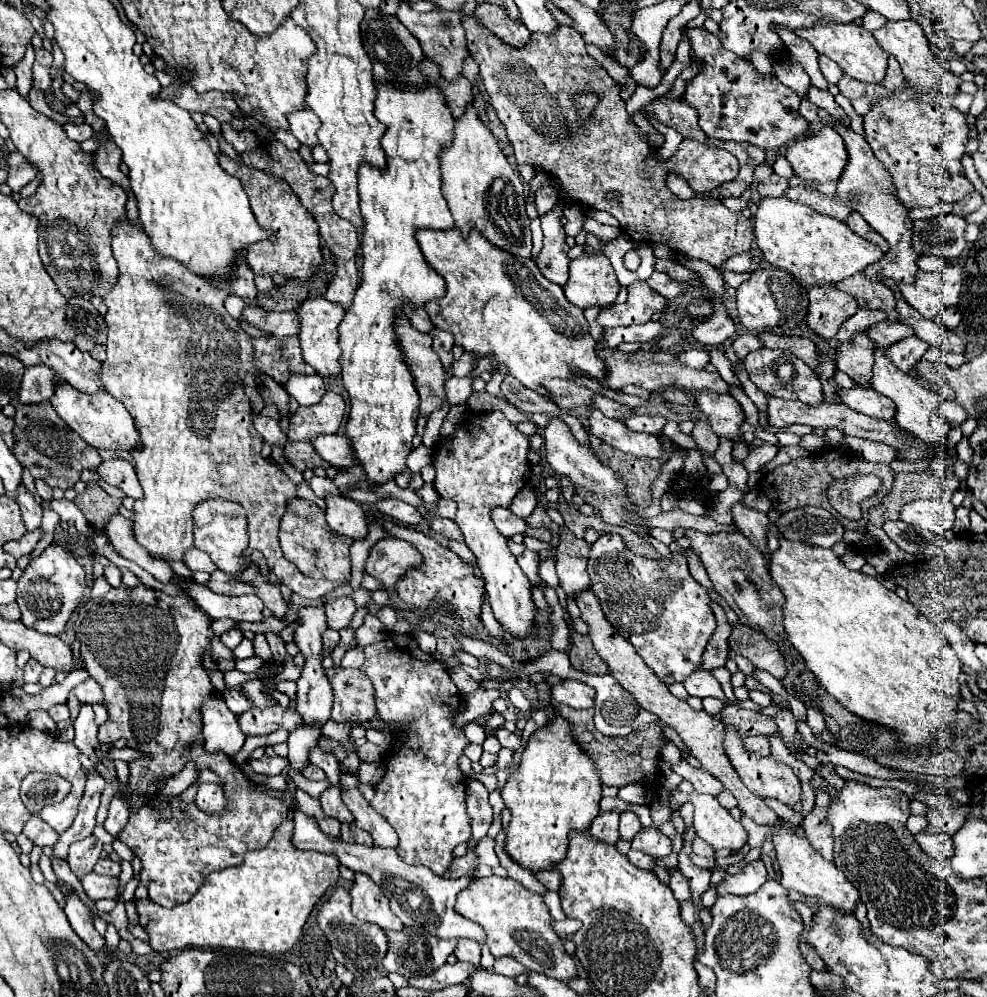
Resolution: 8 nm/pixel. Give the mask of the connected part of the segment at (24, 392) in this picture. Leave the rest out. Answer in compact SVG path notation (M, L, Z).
M32 365L26 369L22 379L22 389L18 393L18 401L22 403L40 403L52 397L54 383L58 375L46 365Z

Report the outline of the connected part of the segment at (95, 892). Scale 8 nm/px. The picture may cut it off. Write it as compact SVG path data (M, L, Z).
M88 873L86 877L80 879L84 893L88 899L98 901L98 899L114 899L118 891L118 879L116 877L102 877L96 873Z

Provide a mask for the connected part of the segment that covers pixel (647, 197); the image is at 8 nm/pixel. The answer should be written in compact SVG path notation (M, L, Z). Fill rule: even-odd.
M474 15L462 17L462 27L468 39L468 51L480 67L480 75L484 77L486 93L490 95L490 103L498 113L498 119L506 127L508 139L514 147L516 163L542 167L548 175L554 177L556 185L562 185L562 193L570 203L580 207L606 211L620 221L624 233L636 243L664 243L676 255L702 259L712 267L718 267L732 255L740 255L752 249L752 221L738 211L730 211L718 199L690 199L682 201L674 197L672 191L664 185L668 173L680 173L696 193L706 193L716 189L722 183L732 181L738 175L738 161L732 153L712 147L694 139L684 139L678 145L678 153L668 161L662 161L654 143L650 143L648 133L644 133L628 115L626 103L620 97L618 83L602 69L588 53L582 41L582 35L572 27L558 27L554 33L532 33L526 47L512 47L496 37L490 29L486 29ZM580 93L596 93L600 97L598 105L592 109L592 115L580 127L578 107L574 97ZM608 193L618 193L616 201L608 201Z

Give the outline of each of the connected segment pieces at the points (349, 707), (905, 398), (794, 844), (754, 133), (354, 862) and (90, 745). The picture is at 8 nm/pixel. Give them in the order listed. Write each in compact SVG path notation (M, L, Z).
M328 669L334 689L334 721L370 721L376 715L372 683L360 669Z
M874 345L874 367L872 367L872 389L876 389L878 393L890 397L896 405L896 423L914 433L916 437L920 437L922 441L926 441L928 445L940 443L942 447L946 445L946 437L950 433L950 423L948 419L942 415L940 411L940 395L928 391L926 387L922 387L918 381L914 381L914 377L910 377L908 373L902 373L886 355L884 355L884 347Z
M742 815L740 821L748 829L748 845L752 849L762 849L766 839L772 841L774 851L776 851L776 859L778 859L780 871L782 871L780 883L786 889L792 889L792 891L798 891L798 893L804 893L804 895L816 895L826 905L832 905L832 907L836 907L836 909L840 909L844 913L854 911L854 905L860 899L854 885L844 877L844 873L840 869L836 869L836 865L832 861L826 861L820 855L820 851L812 847L812 843L808 841L806 835L796 833L798 825L794 825L794 823L786 821L786 819L780 819L776 825L758 825L746 815Z
M694 27L686 29L686 37L692 45L694 57L700 61L700 71L696 77L692 77L686 83L686 95L684 101L698 111L700 127L704 133L716 139L730 139L730 141L746 141L752 145L758 145L762 149L778 149L786 141L792 141L800 135L806 133L808 121L798 113L800 107L800 97L796 95L794 89L782 85L776 75L764 75L760 73L748 59L738 57L736 53L728 51L722 47L720 39L716 39L712 33L708 33L704 27Z
M296 797L294 799L294 837L292 837L292 845L296 849L314 849L320 853L328 853L334 855L342 865L346 865L348 869L356 871L356 873L366 873L378 887L380 891L388 897L390 901L390 909L396 913L396 917L410 927L422 927L428 933L434 933L436 937L442 939L452 939L452 937L468 937L474 939L478 943L484 943L484 931L474 923L468 921L464 917L460 917L454 911L454 903L456 903L456 895L458 891L462 891L470 879L460 877L460 879L444 879L436 873L432 873L428 867L424 865L408 865L404 863L394 849L386 849L386 847L378 847L378 845L362 845L362 843L346 843L342 839L334 839L328 837L320 827L318 821L306 813L300 811Z
M88 703L82 705L80 715L78 715L76 721L74 721L74 729L76 729L76 737L74 737L76 747L78 747L84 755L88 755L90 759L98 759L100 743L98 743L98 739L96 739L98 727L96 727L96 723L94 723L92 705L88 705Z

